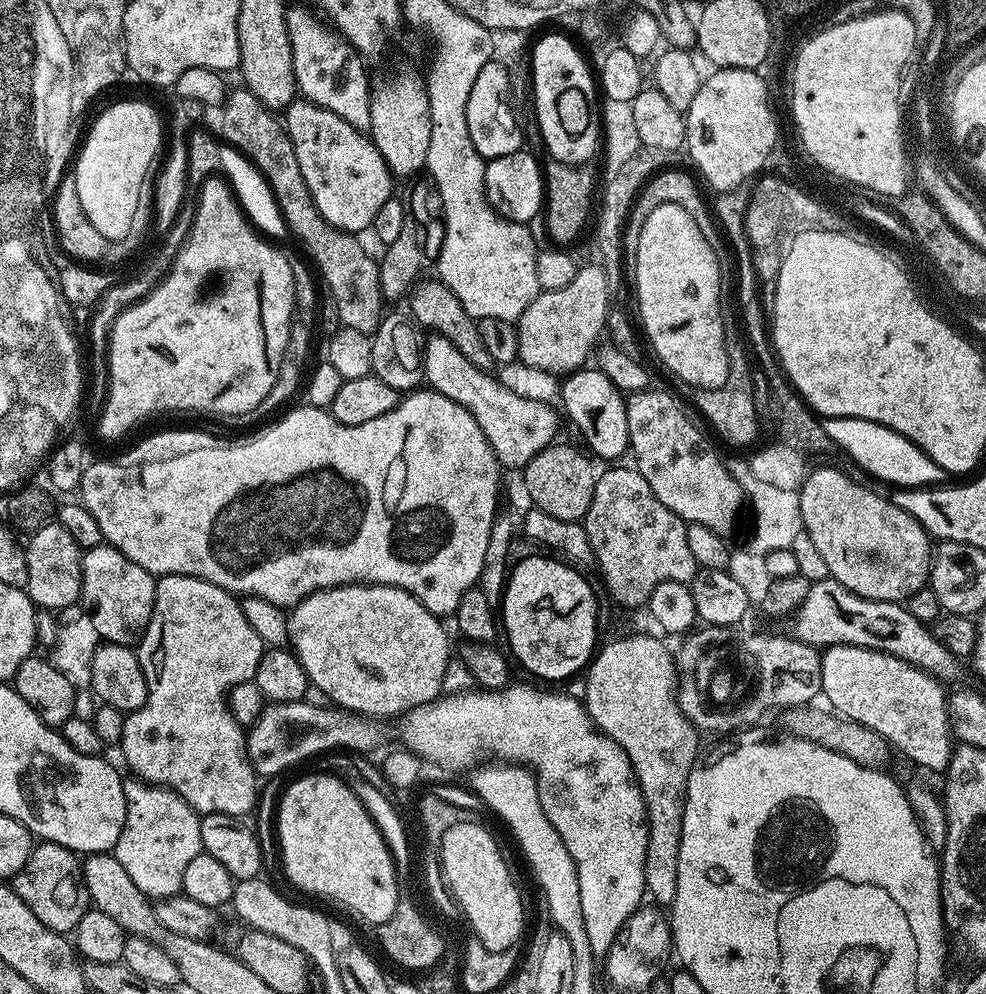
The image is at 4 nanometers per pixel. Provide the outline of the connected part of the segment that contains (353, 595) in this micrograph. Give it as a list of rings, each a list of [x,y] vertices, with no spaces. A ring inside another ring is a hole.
[[[339,584],[337,588],[323,588],[320,592],[311,592],[303,600],[293,604],[286,616],[288,630],[288,644],[291,651],[296,653],[298,662],[308,675],[308,683],[313,689],[316,688],[324,696],[329,696],[335,707],[353,713],[358,716],[369,718],[381,718],[380,716],[403,717],[404,713],[412,708],[428,704],[441,695],[440,687],[444,684],[444,675],[448,672],[448,632],[443,628],[441,617],[435,616],[422,602],[418,602],[406,590],[395,588],[389,584]]]

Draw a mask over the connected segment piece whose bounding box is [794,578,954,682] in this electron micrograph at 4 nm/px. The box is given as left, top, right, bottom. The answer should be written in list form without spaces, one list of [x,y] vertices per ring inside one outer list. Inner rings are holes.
[[[831,578],[813,583],[810,594],[803,605],[794,614],[796,631],[794,636],[802,643],[811,644],[823,650],[839,644],[862,646],[870,650],[878,650],[890,654],[894,658],[902,658],[915,668],[929,672],[941,682],[948,682],[952,676],[954,658],[938,638],[903,603],[894,600],[871,600],[862,598],[837,580]]]

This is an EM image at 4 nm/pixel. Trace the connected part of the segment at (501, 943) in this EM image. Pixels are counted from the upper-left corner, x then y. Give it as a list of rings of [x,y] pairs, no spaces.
[[[483,823],[456,824],[442,834],[440,866],[449,882],[450,892],[459,904],[463,919],[472,927],[471,935],[481,940],[486,950],[501,952],[519,945],[524,932],[524,900],[512,881],[512,872]]]

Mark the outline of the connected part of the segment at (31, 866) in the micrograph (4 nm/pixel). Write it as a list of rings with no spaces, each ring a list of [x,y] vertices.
[[[37,843],[30,858],[26,858],[26,866],[11,877],[10,883],[18,898],[30,906],[34,918],[38,918],[42,926],[61,934],[75,933],[82,914],[90,907],[88,892],[84,888],[81,857],[57,844]]]

